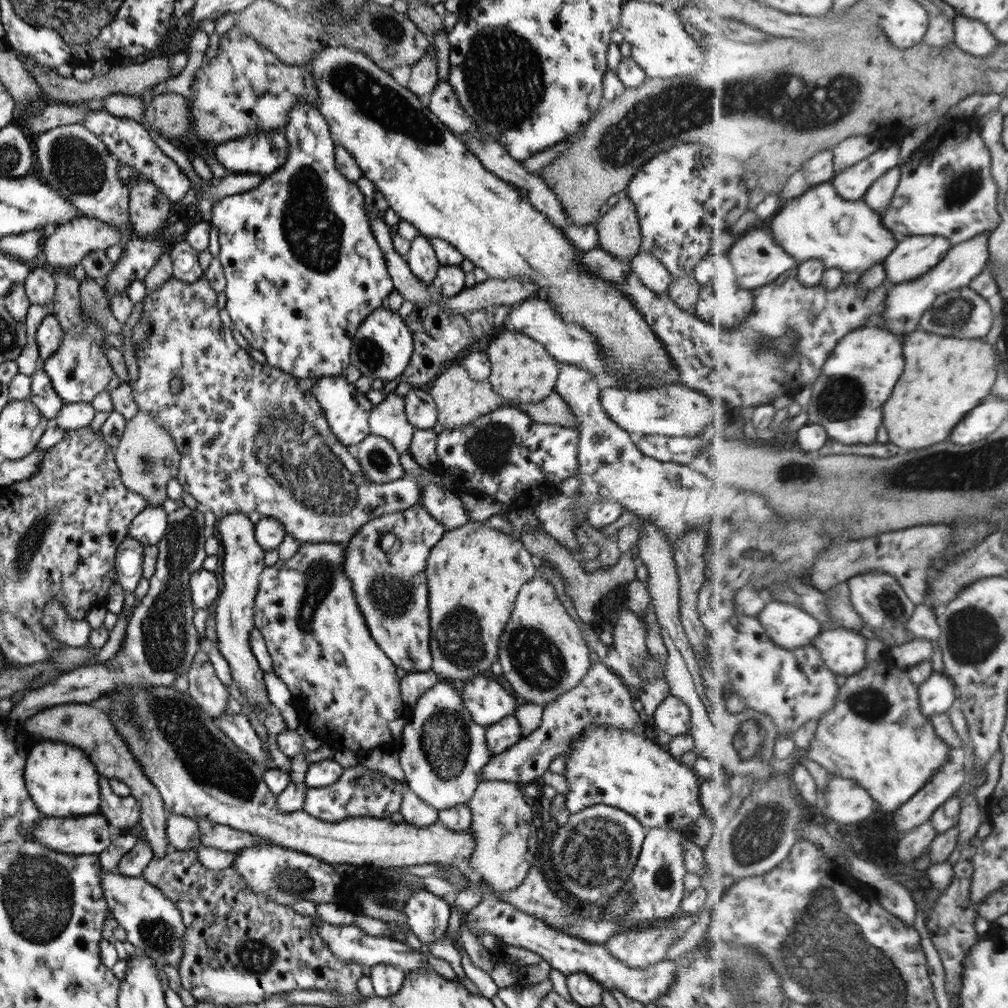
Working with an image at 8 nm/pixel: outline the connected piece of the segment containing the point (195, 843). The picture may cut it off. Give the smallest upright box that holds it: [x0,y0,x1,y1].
[166,814,200,850]

